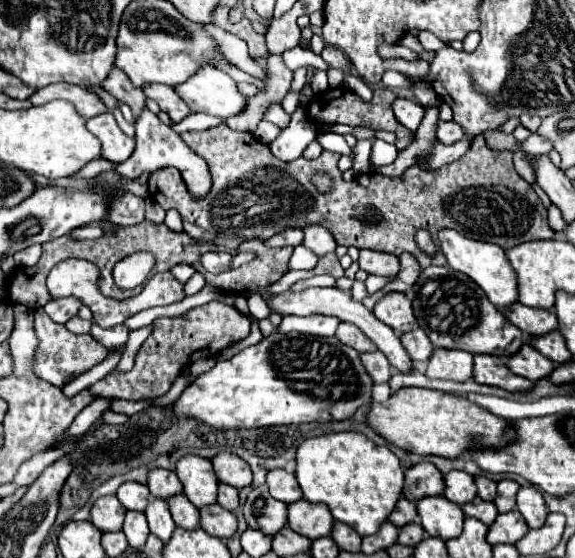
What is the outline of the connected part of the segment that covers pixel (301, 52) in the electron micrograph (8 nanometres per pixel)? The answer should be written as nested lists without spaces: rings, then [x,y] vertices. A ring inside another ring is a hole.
[[[293,47],[293,49],[285,51],[285,53],[283,53],[283,59],[285,59],[285,63],[287,63],[293,71],[295,71],[297,67],[309,66],[313,66],[324,71],[328,70],[328,65],[320,55],[313,55],[311,51],[305,51],[305,49],[301,49],[301,47]]]

